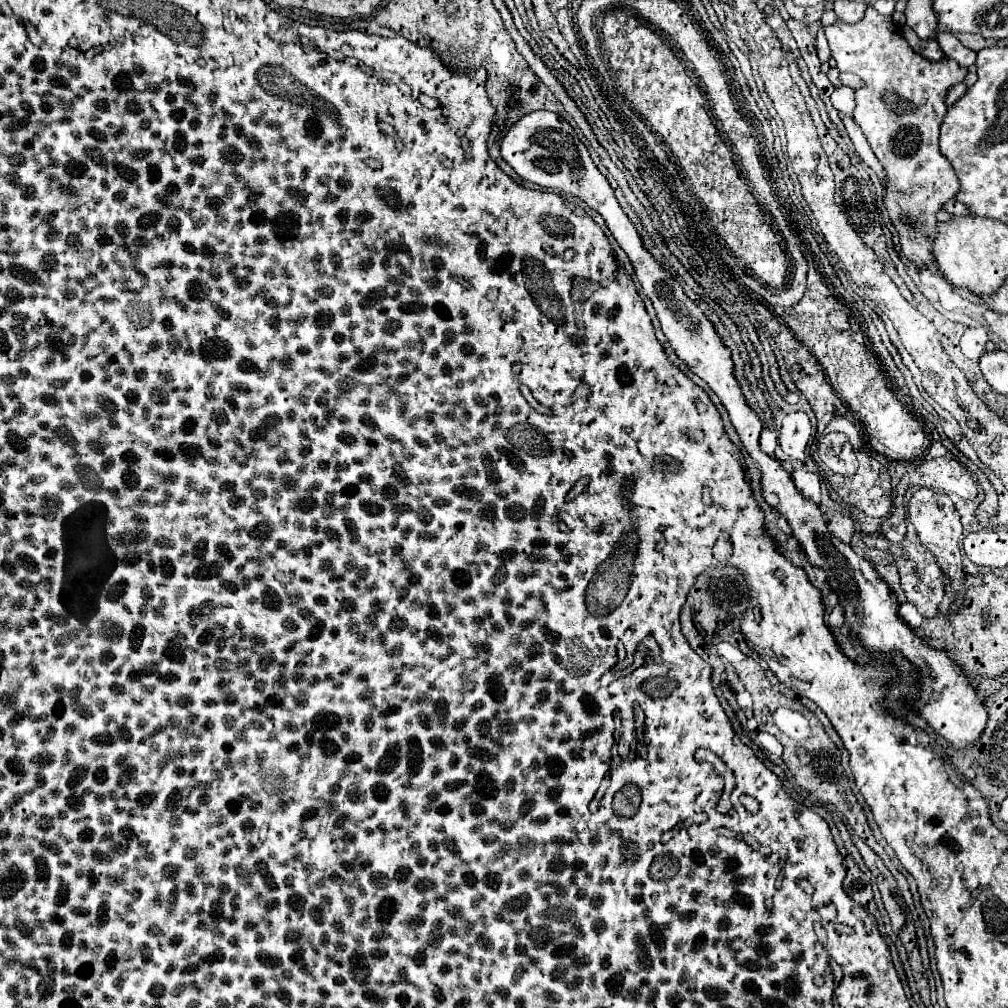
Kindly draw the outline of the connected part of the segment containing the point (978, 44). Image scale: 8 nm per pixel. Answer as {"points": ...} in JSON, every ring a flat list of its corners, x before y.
{"points":[[955,33,955,37,971,51,981,51,983,47,989,47,989,45,995,45,997,41,993,39,985,39,981,35,969,35,969,33]]}

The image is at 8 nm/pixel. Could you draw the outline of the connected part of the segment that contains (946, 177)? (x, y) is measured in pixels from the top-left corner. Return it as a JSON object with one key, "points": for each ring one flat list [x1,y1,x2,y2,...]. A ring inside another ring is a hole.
{"points":[[867,9,865,17,853,25,835,21,825,27,831,55,835,57,839,71,849,71,861,77,863,87,855,91,857,107,853,119,863,129,873,153,881,161,887,173,885,205,889,217,899,231,901,249,915,265,925,263,933,273,937,267,929,261,929,237,933,237,933,225,937,225,935,213,943,209,943,203,955,199,959,181,949,161,939,153,939,125,945,117,945,93,961,83,967,75,967,67,959,67,953,59,929,61,917,55,901,35,901,27,891,17],[885,95,895,95,905,101,911,111,897,115,885,103]]}

